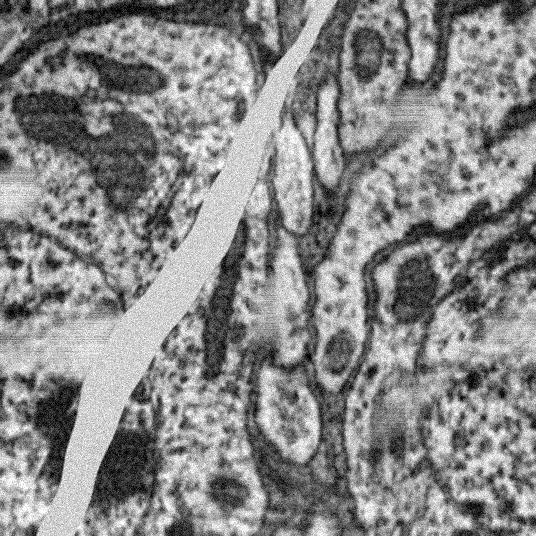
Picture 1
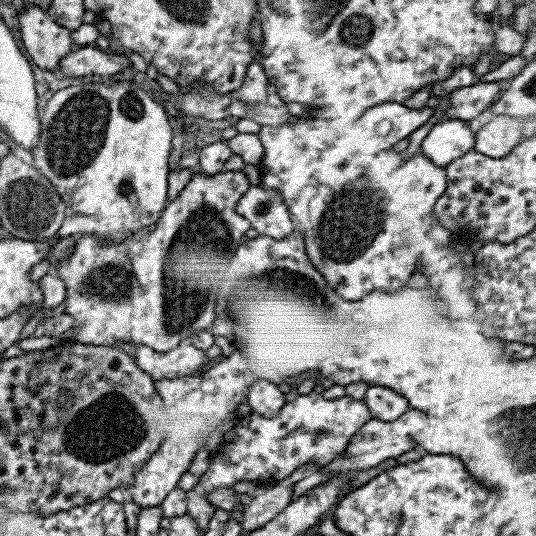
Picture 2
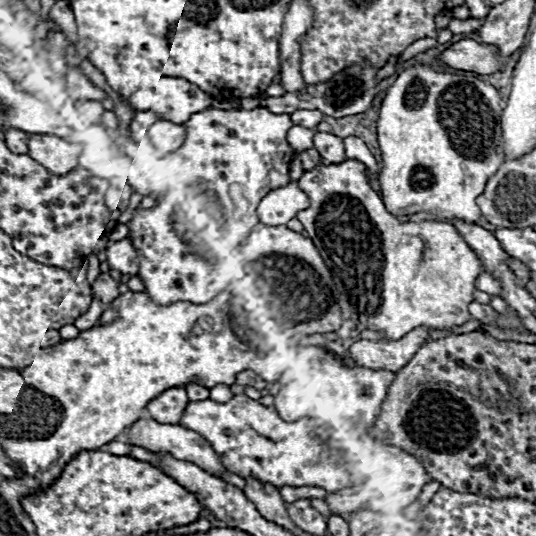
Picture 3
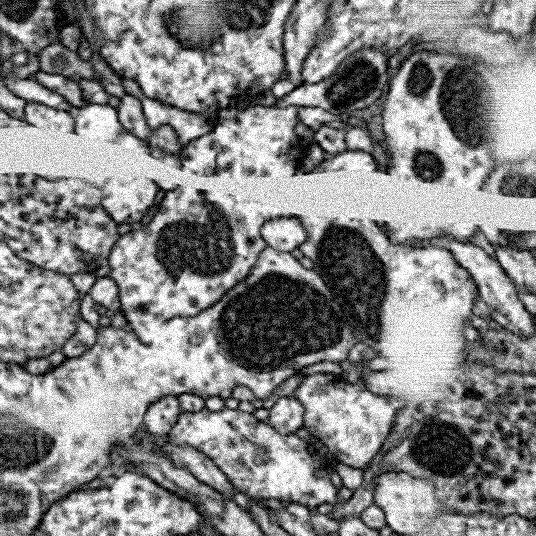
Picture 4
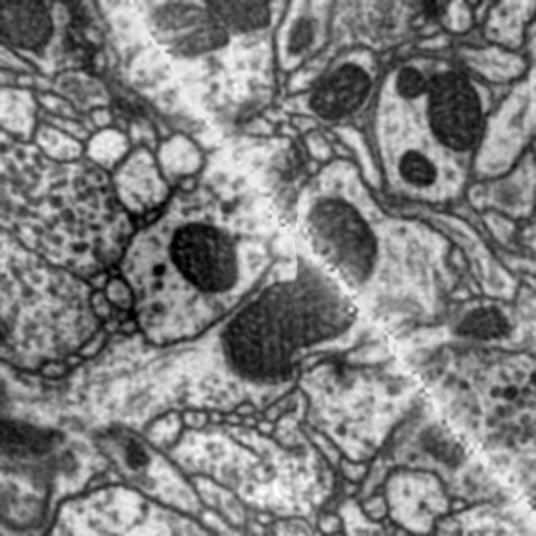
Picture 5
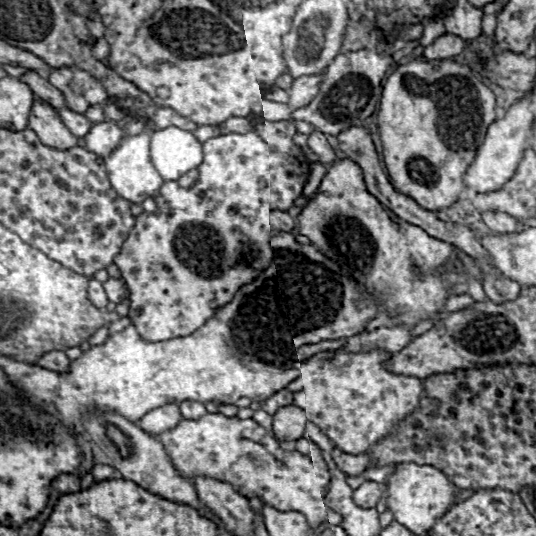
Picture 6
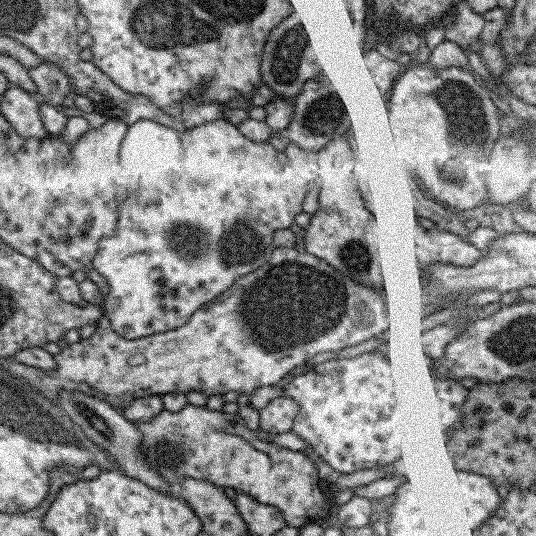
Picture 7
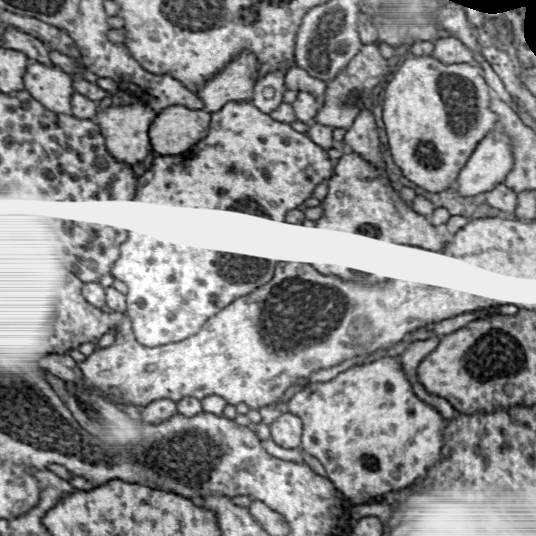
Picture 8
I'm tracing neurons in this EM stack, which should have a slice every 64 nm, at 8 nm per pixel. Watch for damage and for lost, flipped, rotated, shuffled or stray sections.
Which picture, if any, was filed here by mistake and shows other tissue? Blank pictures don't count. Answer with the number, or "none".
1

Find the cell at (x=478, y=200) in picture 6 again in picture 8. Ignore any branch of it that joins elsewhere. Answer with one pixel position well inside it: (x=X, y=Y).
(x=532, y=158)

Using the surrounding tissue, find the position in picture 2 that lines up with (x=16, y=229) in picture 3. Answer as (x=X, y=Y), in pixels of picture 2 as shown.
(x=534, y=208)

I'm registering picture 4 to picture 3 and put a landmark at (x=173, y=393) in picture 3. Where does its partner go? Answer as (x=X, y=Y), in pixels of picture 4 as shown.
(x=167, y=405)

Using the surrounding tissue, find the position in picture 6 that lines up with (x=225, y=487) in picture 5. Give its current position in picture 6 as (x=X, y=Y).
(x=220, y=479)

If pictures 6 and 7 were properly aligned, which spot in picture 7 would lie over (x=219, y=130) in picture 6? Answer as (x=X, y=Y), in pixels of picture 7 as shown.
(x=191, y=124)

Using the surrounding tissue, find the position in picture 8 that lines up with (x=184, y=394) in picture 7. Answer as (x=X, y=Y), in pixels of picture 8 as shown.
(x=198, y=403)

